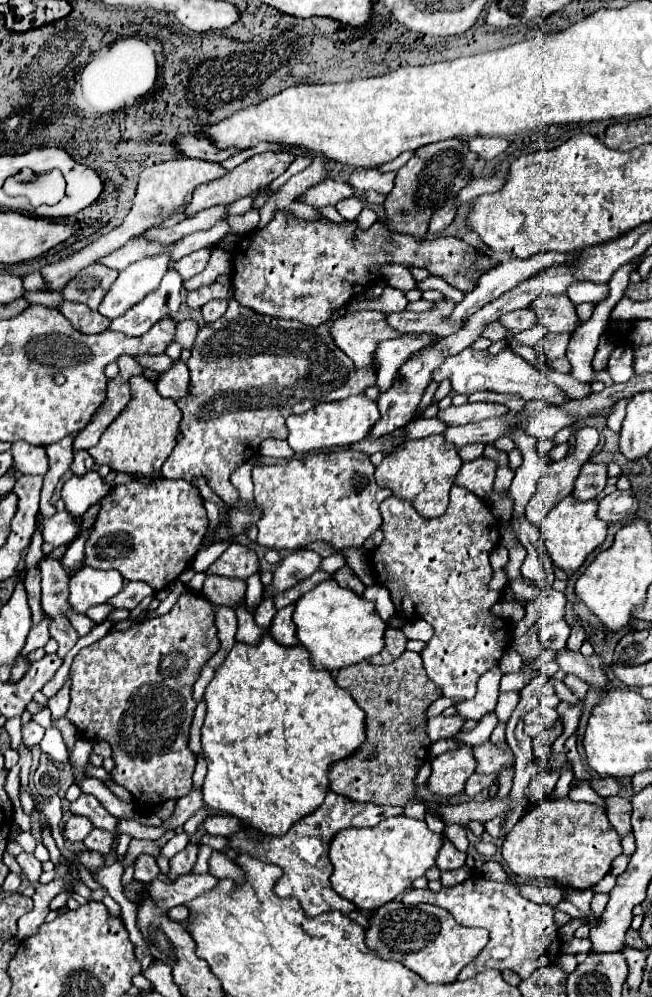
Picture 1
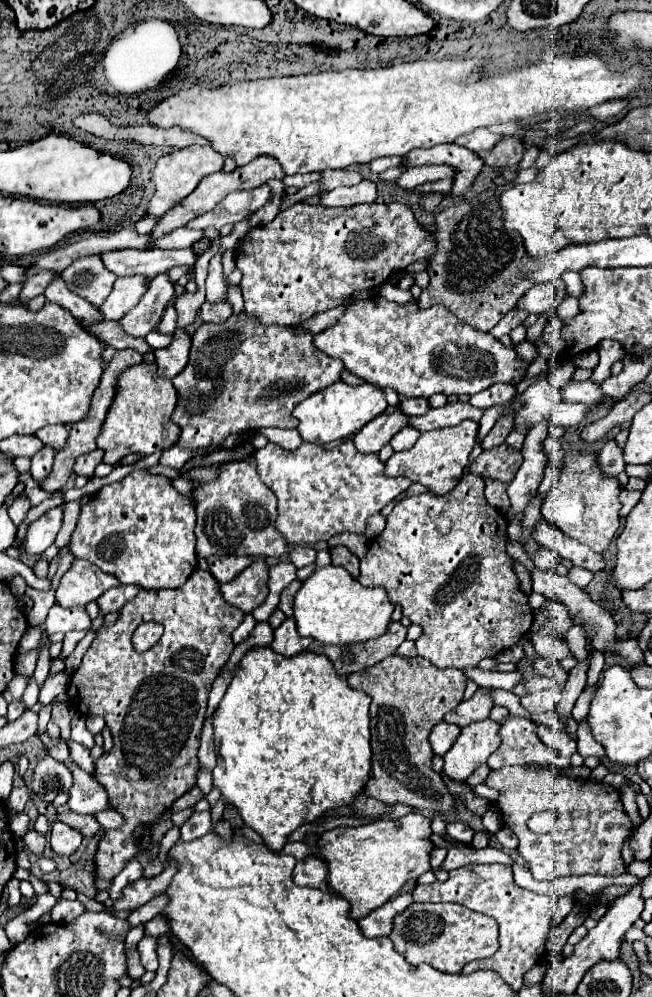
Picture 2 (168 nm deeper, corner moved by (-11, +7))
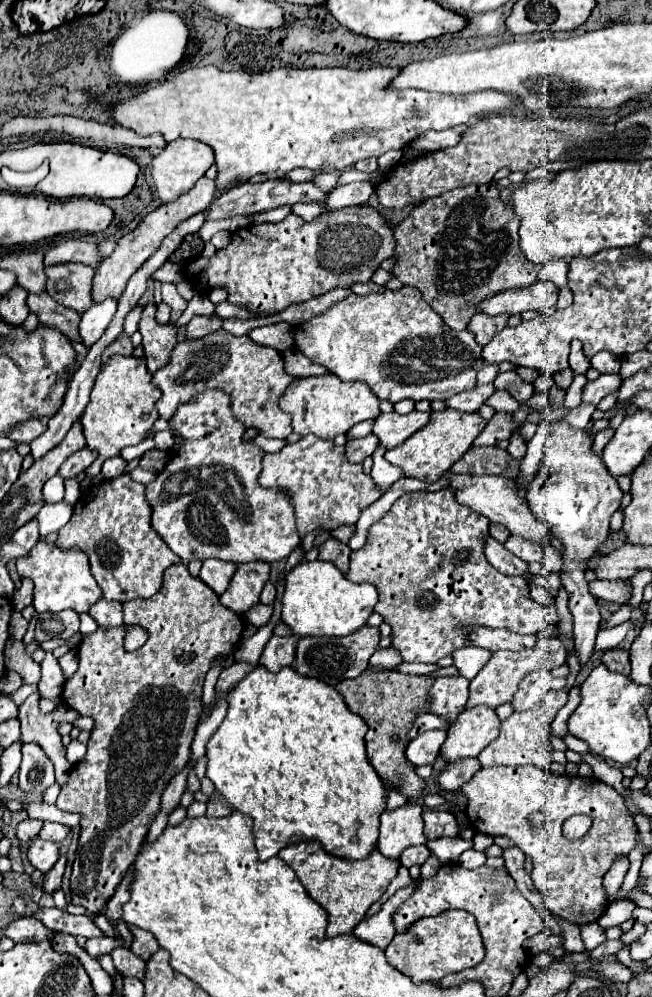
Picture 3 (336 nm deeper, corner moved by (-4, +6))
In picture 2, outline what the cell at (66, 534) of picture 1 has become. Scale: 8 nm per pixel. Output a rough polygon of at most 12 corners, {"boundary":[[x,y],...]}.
{"boundary":[[63,506],[31,522],[23,540],[27,556],[41,556],[55,542]]}

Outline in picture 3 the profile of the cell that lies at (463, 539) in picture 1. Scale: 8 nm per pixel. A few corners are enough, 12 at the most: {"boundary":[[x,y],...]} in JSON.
{"boundary":[[454,489],[402,495],[348,581],[408,663],[558,621]]}

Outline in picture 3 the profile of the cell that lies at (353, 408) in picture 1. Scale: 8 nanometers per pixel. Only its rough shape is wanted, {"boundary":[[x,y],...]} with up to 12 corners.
{"boundary":[[304,377],[280,399],[298,435],[334,439],[380,415],[362,381]]}

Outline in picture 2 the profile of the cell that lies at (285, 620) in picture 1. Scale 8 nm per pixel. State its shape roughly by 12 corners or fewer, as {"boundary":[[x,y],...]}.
{"boundary":[[287,618],[269,648],[281,656],[295,656],[315,640],[301,638],[295,618]]}

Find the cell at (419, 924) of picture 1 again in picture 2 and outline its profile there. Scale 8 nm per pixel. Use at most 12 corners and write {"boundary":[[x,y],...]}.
{"boundary":[[411,904],[393,948],[459,974],[497,952],[495,920],[459,904]]}

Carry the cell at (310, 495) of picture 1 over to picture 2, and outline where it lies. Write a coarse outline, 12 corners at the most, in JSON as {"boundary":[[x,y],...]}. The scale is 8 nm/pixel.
{"boundary":[[351,440],[255,452],[289,544],[363,534],[411,486]]}

